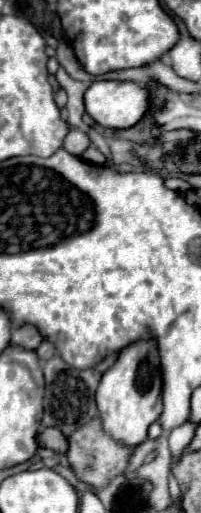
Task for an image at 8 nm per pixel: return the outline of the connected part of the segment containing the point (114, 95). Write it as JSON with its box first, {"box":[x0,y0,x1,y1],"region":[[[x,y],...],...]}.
{"box":[84,81,150,129],"region":[[[94,81],[84,93],[86,113],[110,129],[128,129],[136,125],[150,107],[148,89],[134,81]]]}

